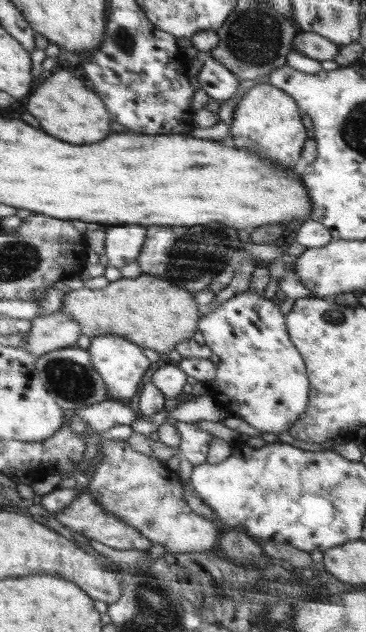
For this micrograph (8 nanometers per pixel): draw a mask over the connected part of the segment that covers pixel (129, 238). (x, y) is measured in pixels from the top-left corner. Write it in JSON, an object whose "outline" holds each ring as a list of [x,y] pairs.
{"outline":[[[140,224],[108,225],[105,237],[104,261],[120,269],[141,255],[146,242],[147,226]]]}

